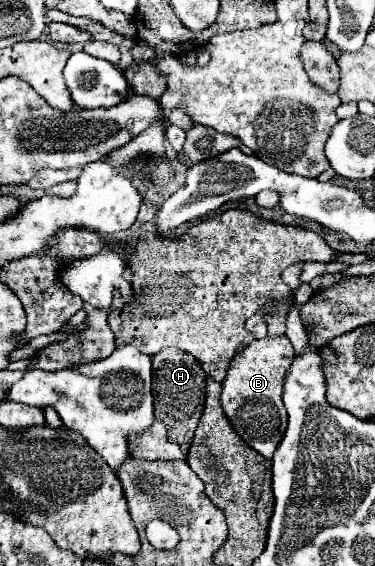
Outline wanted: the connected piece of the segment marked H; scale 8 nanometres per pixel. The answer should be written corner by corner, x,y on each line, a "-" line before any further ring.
163,348
161,352
157,352
153,356
153,400
155,400
155,418
167,426
167,438
179,444
183,454
187,454
193,440
193,432
197,428
197,422
205,406
205,372
201,364
191,354
179,348

